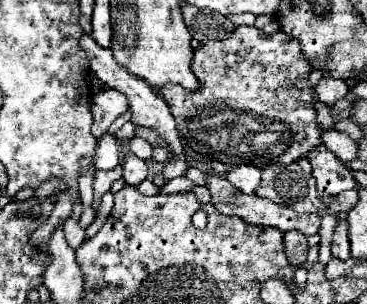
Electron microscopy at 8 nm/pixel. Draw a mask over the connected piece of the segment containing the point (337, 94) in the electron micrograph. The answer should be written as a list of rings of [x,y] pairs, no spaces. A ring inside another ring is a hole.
[[[324,76],[320,80],[320,84],[316,86],[316,94],[320,98],[320,102],[324,102],[326,106],[334,106],[340,98],[344,98],[348,92],[348,86],[344,80],[334,80],[330,76]]]

